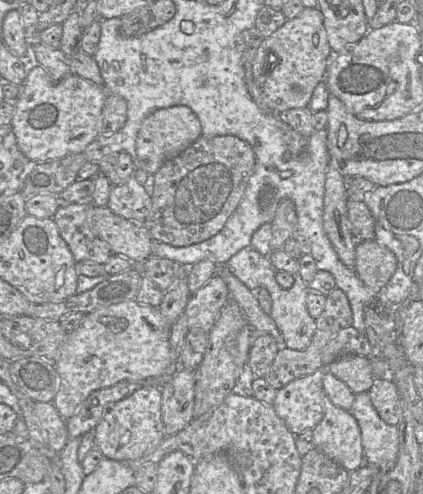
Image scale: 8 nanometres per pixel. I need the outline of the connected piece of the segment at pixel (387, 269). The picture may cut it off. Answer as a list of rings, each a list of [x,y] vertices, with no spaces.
[[[375,239],[357,242],[355,272],[375,292],[382,292],[397,267],[395,254]]]

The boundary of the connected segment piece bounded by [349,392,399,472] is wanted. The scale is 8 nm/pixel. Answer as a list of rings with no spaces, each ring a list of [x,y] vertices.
[[[369,392],[355,395],[349,412],[358,422],[365,463],[388,472],[395,465],[399,452],[398,426],[384,422],[375,410]]]

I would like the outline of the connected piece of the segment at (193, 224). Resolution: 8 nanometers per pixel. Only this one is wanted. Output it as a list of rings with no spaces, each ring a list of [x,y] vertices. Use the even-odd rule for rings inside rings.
[[[201,135],[156,172],[151,210],[142,225],[154,241],[175,247],[210,239],[223,229],[240,204],[255,164],[252,146],[240,138]]]

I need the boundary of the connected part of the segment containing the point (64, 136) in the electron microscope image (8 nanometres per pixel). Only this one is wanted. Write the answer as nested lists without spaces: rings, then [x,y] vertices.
[[[41,65],[35,66],[27,73],[20,87],[20,95],[15,102],[16,109],[11,127],[18,147],[27,158],[35,162],[45,162],[82,151],[100,135],[100,123],[107,93],[104,86],[99,86],[75,74],[55,81]]]

